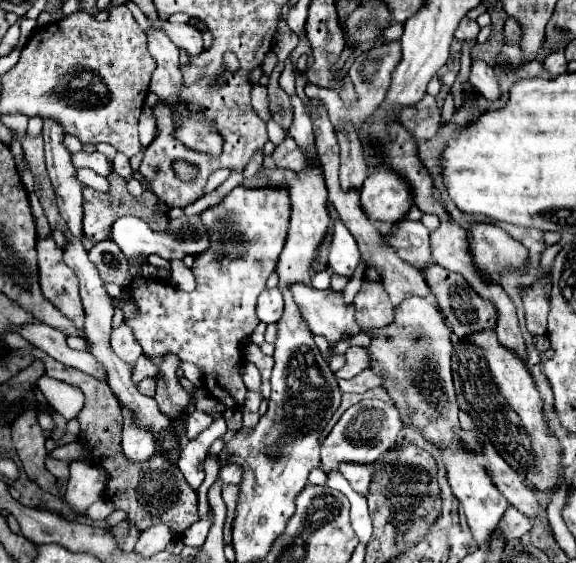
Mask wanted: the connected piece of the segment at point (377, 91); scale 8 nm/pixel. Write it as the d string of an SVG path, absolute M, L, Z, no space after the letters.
M389 41L383 47L371 47L367 51L357 53L357 57L351 65L351 81L357 89L359 101L351 107L344 106L338 93L333 89L319 87L308 82L304 91L309 98L319 99L325 103L325 107L329 111L329 119L335 129L345 129L343 123L353 123L353 129L357 129L361 125L361 119L367 119L369 115L373 115L377 111L377 107L383 103L383 99L389 91L389 85L391 85L391 73L395 71L399 61L401 61L401 43L399 41Z

